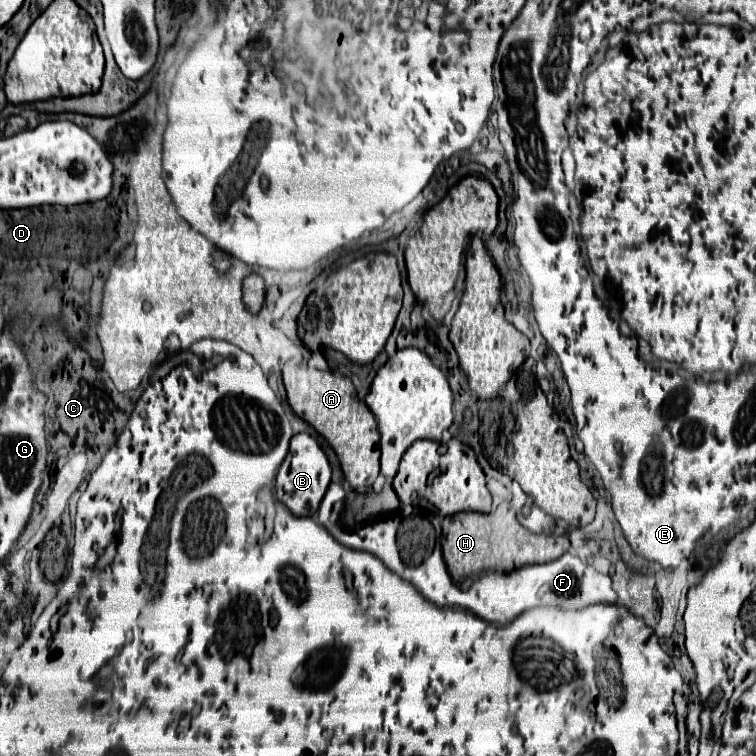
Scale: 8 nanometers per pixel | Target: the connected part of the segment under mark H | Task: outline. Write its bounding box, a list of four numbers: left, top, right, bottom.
[441,508,569,582]

